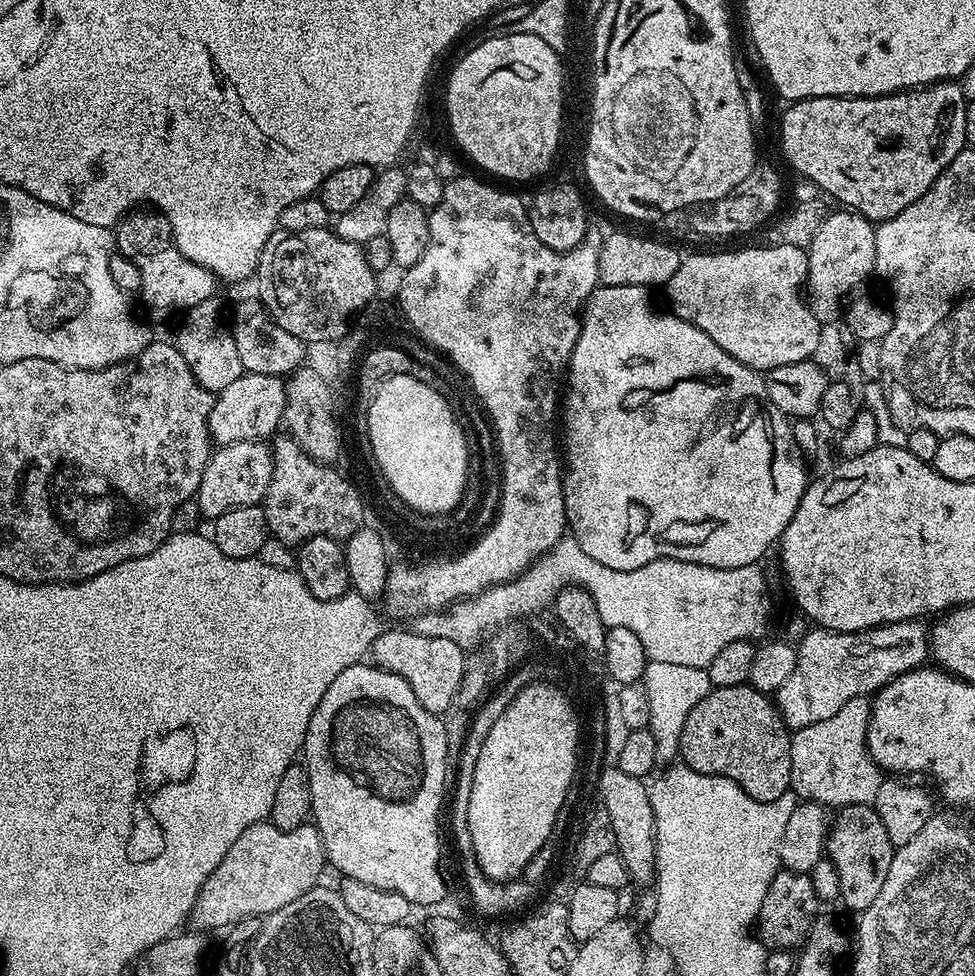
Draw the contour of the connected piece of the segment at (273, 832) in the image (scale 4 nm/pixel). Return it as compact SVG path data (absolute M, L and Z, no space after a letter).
M270 822L250 826L226 850L218 870L206 878L191 909L190 920L200 930L224 928L252 917L263 918L274 910L294 902L311 888L317 887L320 871L326 868L324 843L320 831L311 823L294 830L278 830Z

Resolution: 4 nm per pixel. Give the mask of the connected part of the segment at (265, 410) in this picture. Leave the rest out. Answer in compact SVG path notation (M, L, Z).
M245 372L235 382L230 382L230 386L226 386L226 390L215 397L208 419L209 436L220 446L268 438L276 427L281 427L284 418L284 385L285 381L281 377L263 376L253 372Z

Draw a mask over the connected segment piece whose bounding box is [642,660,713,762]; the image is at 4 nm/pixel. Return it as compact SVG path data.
M649 660L644 668L642 683L650 698L652 711L650 727L654 734L654 742L658 745L657 761L675 761L680 750L682 726L686 726L686 718L690 710L694 710L694 706L698 706L698 702L702 702L702 698L706 698L706 694L713 689L708 670L698 666L677 666L674 662Z

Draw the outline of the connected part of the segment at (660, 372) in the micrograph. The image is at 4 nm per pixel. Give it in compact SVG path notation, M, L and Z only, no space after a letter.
M598 286L588 295L588 303L582 309L578 342L568 360L566 387L562 392L562 456L566 461L562 475L567 527L578 546L586 550L594 562L602 562L602 566L610 566L610 570L629 572L655 560L681 560L715 568L737 568L763 561L768 547L779 541L790 518L794 518L794 510L798 510L804 489L810 483L810 475L804 469L806 457L794 442L789 417L779 412L774 402L770 402L764 376L757 369L726 354L726 350L702 334L698 326L678 318L670 310L659 312L652 305L648 292L647 287Z

